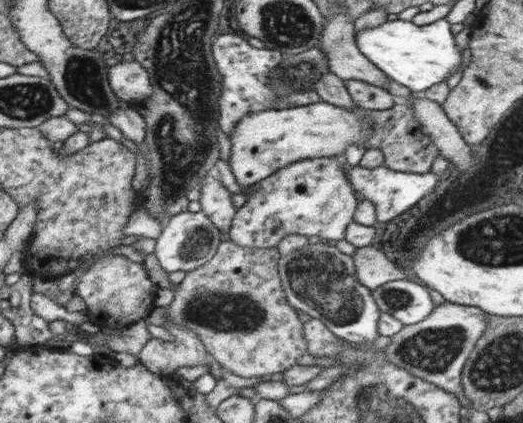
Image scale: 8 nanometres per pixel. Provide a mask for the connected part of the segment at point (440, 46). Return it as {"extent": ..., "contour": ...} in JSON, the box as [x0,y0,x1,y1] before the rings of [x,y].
{"extent":[357,18,462,94],"contour":[[[446,18],[434,23],[417,26],[412,21],[386,20],[382,25],[358,30],[357,46],[382,73],[408,87],[412,93],[422,94],[426,89],[448,79],[459,70],[462,51],[456,45]]]}

